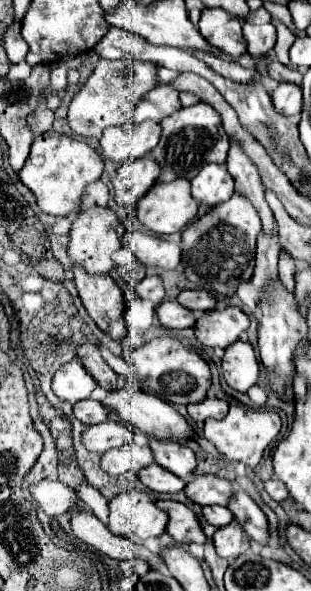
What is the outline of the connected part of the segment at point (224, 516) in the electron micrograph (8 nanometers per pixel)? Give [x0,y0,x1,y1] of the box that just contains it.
[203,505,233,527]

